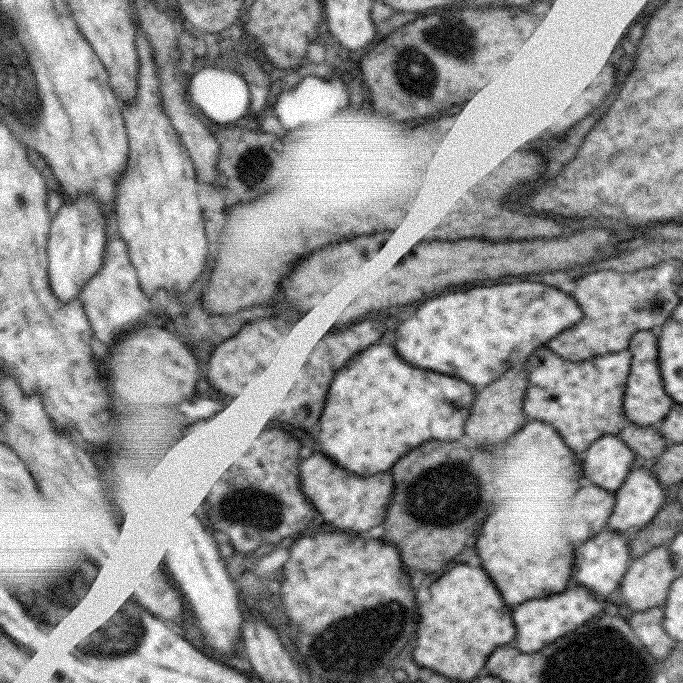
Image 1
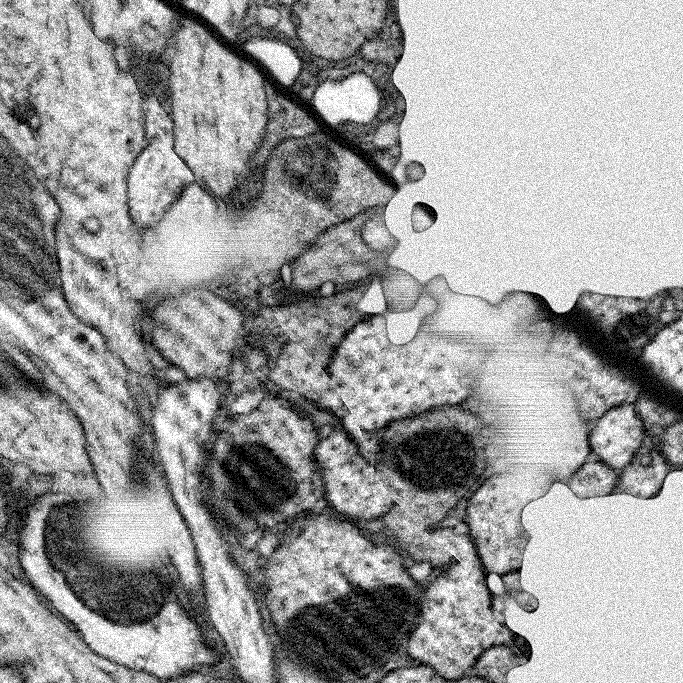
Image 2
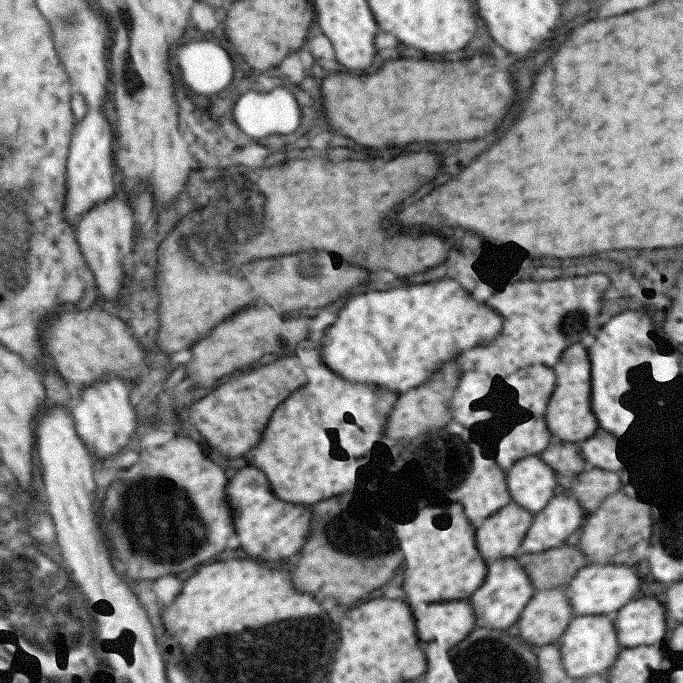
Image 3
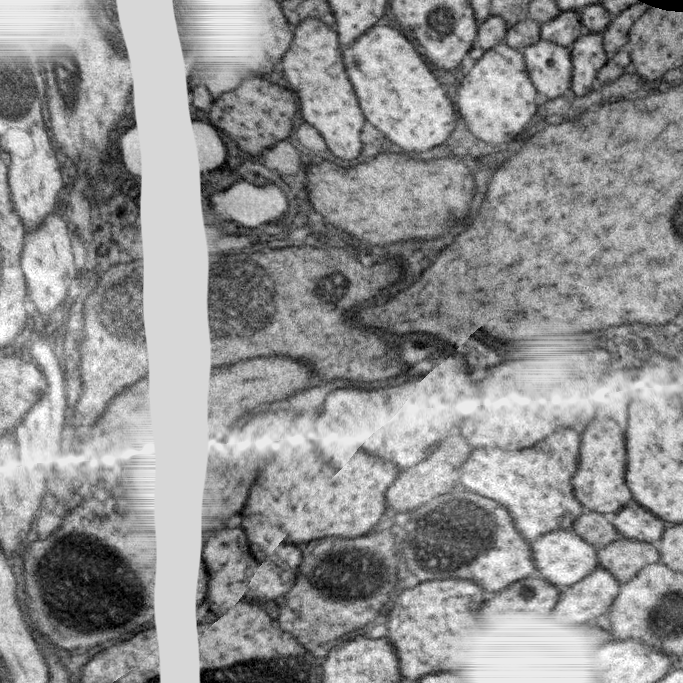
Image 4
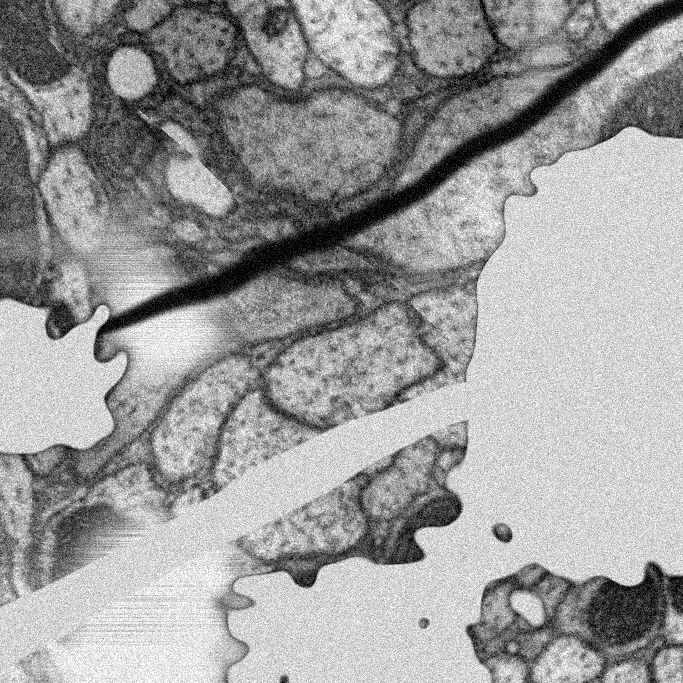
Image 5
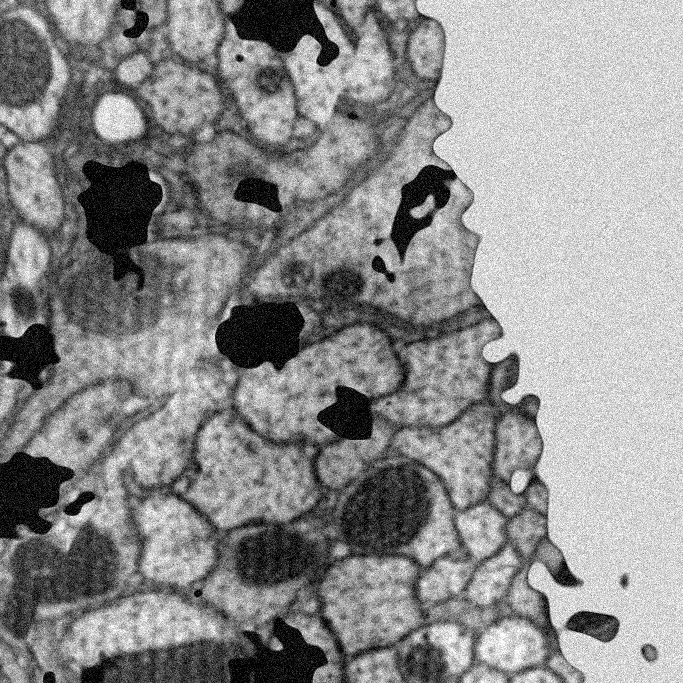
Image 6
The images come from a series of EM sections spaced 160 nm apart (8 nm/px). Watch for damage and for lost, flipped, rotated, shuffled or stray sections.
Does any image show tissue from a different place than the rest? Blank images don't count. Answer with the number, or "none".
none

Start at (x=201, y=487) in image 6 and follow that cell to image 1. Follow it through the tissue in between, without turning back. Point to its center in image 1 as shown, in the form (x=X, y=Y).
(x=377, y=407)

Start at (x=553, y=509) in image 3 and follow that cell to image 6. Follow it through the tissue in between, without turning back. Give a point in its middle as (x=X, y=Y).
(x=489, y=581)

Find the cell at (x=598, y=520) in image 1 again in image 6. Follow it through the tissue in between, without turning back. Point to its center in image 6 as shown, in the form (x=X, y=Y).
(x=446, y=578)

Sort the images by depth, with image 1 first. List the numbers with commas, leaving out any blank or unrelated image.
1, 2, 3, 4, 5, 6

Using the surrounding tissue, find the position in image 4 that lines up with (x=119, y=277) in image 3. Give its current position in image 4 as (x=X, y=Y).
(x=66, y=336)

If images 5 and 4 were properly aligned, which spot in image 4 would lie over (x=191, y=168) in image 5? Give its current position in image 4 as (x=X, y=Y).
(x=206, y=195)

